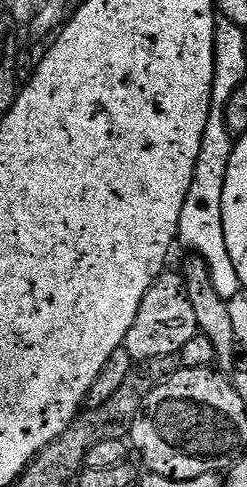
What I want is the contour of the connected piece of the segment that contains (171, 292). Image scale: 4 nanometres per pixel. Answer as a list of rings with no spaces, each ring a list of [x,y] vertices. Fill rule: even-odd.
[[[165,272],[146,292],[138,310],[138,316],[126,336],[123,349],[127,350],[133,363],[147,364],[156,358],[171,358],[179,355],[180,350],[186,348],[190,340],[194,340],[197,332],[194,304],[190,302],[183,277],[179,273]]]

